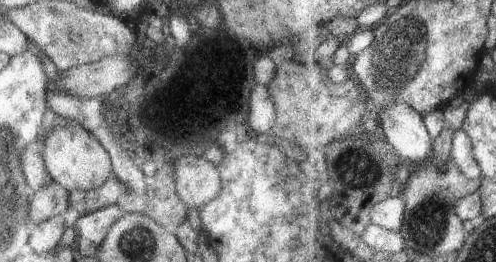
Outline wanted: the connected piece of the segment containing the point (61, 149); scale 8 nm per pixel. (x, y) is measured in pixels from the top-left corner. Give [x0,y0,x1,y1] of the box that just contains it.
[39,122,113,192]

